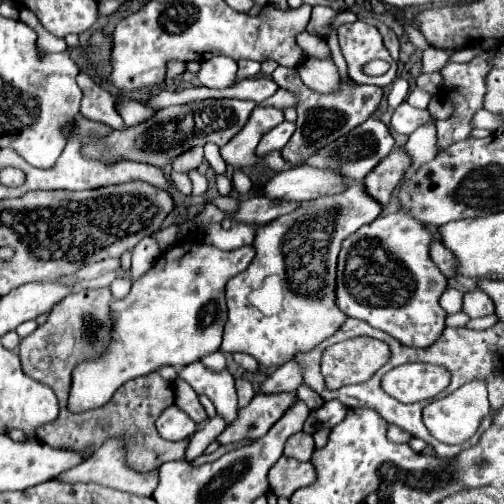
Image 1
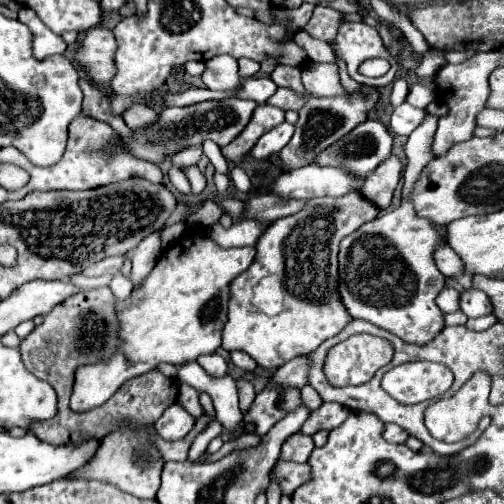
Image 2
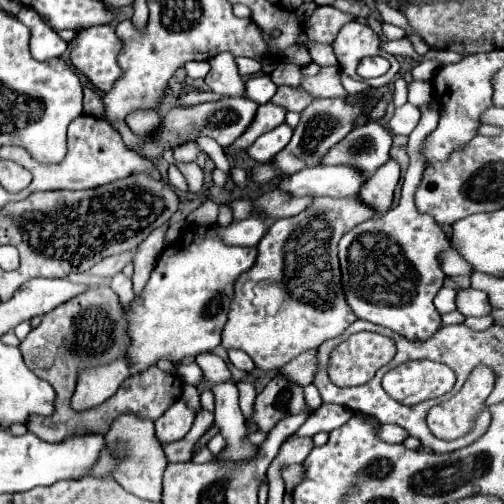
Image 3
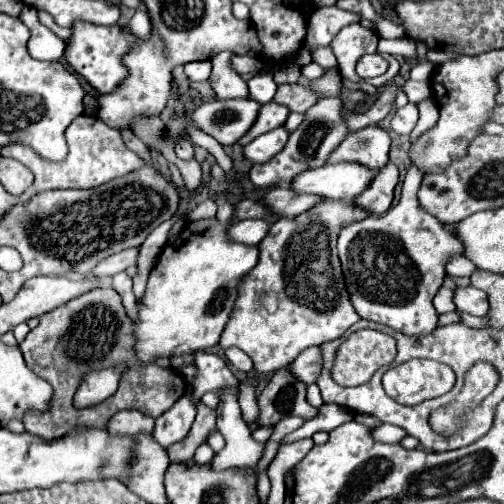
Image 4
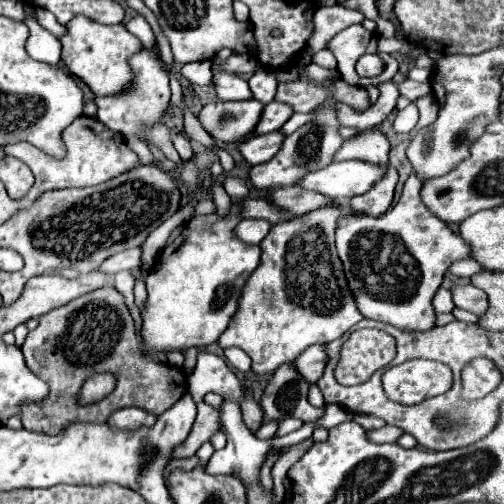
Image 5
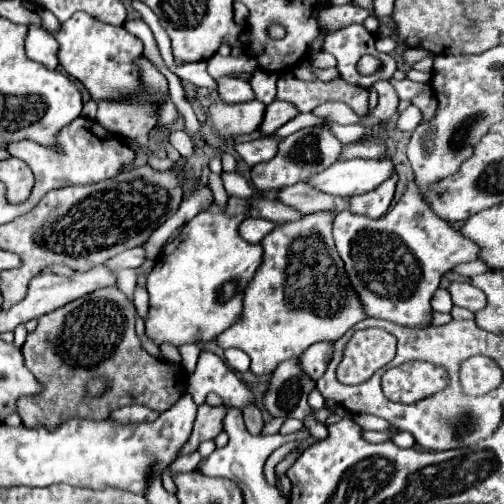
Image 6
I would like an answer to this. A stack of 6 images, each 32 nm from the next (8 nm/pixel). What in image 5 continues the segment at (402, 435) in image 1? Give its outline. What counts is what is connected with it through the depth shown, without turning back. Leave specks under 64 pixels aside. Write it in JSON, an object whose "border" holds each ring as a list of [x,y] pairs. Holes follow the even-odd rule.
{"border":[[[384,426],[380,430],[372,430],[372,432],[366,432],[368,440],[370,442],[396,442],[398,436],[402,436],[404,432],[400,428],[394,428],[394,426]]]}

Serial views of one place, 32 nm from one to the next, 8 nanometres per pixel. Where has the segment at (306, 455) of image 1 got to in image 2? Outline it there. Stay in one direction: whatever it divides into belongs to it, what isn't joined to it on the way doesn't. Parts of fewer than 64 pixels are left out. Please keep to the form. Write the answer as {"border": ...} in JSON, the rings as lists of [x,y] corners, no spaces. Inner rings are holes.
{"border":[[[294,434],[292,438],[288,438],[282,446],[280,452],[280,460],[286,462],[300,462],[300,460],[308,460],[310,452],[314,450],[314,442],[310,436],[304,434]]]}

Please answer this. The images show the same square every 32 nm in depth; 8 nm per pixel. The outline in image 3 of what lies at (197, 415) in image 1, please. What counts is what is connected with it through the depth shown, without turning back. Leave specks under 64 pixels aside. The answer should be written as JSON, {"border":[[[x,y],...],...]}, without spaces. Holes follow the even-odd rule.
{"border":[[[184,386],[184,392],[182,392],[182,398],[188,402],[190,408],[194,408],[196,412],[200,410],[200,400],[198,400],[198,390],[194,386]]]}

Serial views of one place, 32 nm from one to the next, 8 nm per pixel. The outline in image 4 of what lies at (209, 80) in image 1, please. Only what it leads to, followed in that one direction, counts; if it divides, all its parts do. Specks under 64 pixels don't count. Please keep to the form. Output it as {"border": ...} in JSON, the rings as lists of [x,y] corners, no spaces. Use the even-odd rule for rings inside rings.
{"border":[[[220,52],[212,58],[212,76],[210,86],[218,94],[220,100],[228,98],[248,98],[246,82],[228,66],[224,66],[224,56],[232,56],[232,52]]]}

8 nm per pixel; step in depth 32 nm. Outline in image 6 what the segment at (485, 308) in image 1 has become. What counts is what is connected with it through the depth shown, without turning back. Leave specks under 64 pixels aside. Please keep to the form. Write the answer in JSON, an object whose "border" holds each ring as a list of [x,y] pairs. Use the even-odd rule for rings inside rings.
{"border":[[[452,282],[448,286],[448,292],[452,296],[452,302],[456,306],[468,308],[470,312],[478,312],[486,306],[486,296],[482,290],[476,290],[472,284],[468,282]]]}

